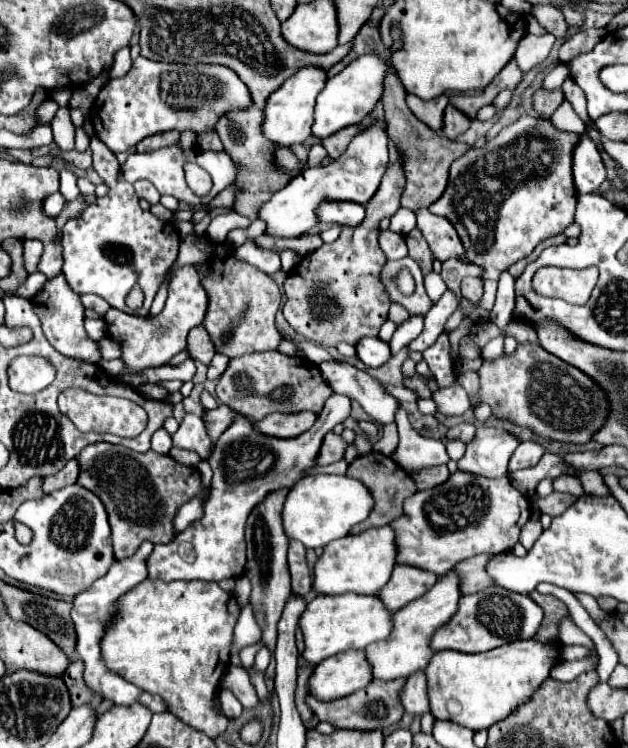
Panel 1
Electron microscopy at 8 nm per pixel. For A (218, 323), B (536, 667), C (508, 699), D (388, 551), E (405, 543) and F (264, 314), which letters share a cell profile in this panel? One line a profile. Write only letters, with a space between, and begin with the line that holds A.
A F
B C
D
E

